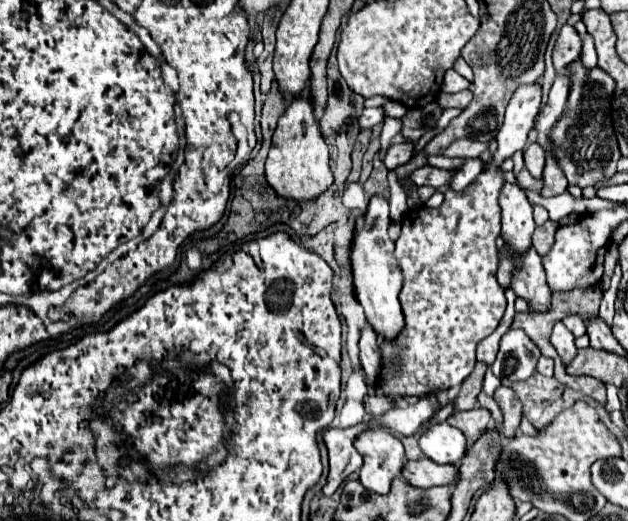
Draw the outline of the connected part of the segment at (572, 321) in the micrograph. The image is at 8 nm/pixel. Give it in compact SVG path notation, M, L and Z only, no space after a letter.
M568 315L564 317L564 325L568 325L568 329L574 333L574 337L580 337L586 333L586 327L582 323L582 319L578 315Z

